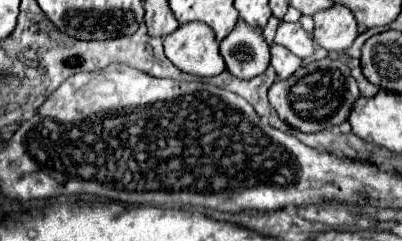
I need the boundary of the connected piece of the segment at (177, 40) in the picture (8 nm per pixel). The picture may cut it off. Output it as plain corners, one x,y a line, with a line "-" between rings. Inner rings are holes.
202,22
182,24
164,38
166,58
186,74
210,78
226,70
214,32

